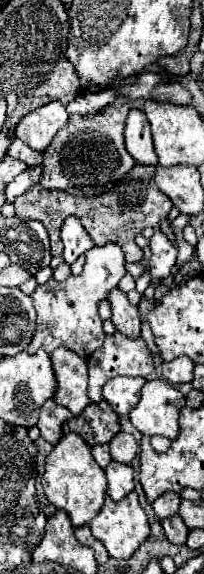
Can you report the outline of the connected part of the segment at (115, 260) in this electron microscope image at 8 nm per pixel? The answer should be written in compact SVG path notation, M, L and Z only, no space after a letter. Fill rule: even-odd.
M106 242L104 246L94 246L92 250L86 252L86 263L81 275L70 276L64 282L48 280L46 284L38 286L32 292L34 308L38 314L36 318L38 326L32 342L28 344L28 352L34 354L38 348L44 348L50 354L58 346L66 346L68 350L74 350L82 358L88 358L96 348L102 346L106 338L102 330L102 320L98 316L98 302L106 298L110 288L118 286L124 274L126 274L126 260L122 248L114 242ZM46 318L50 324L46 322Z

